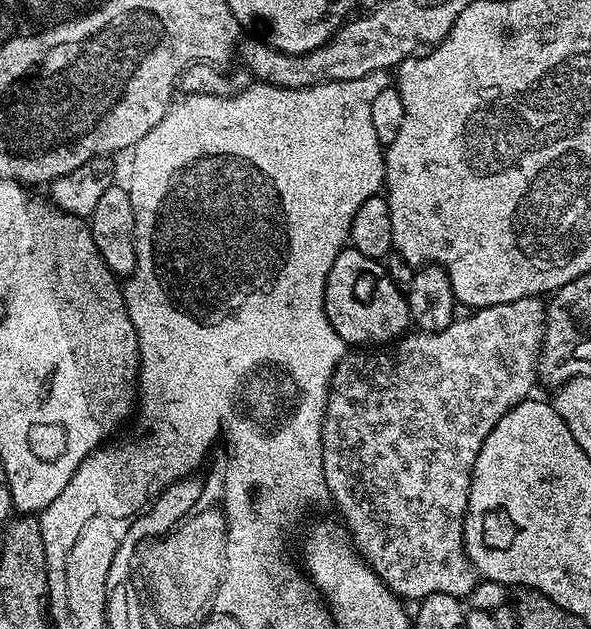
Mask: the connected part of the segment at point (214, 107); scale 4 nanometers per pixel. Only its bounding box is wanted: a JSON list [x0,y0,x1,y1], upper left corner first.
[38,69,389,576]

